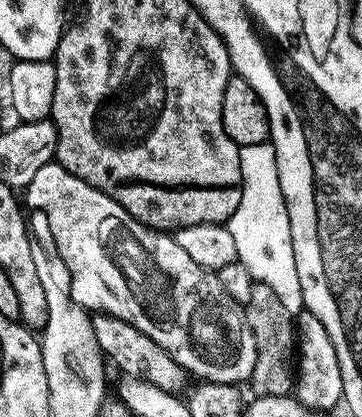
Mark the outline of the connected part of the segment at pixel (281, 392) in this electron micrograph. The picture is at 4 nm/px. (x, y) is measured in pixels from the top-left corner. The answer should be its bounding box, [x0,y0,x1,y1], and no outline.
[244,283,298,397]

